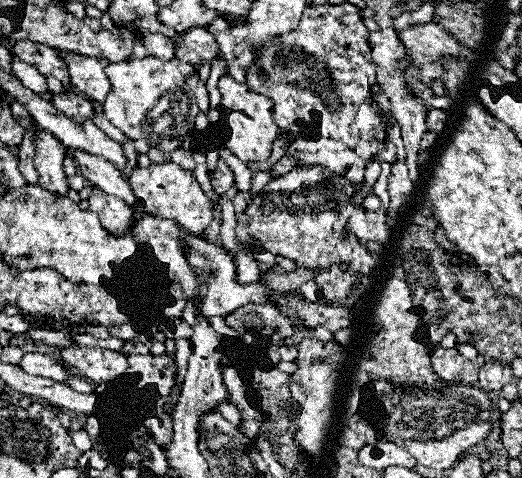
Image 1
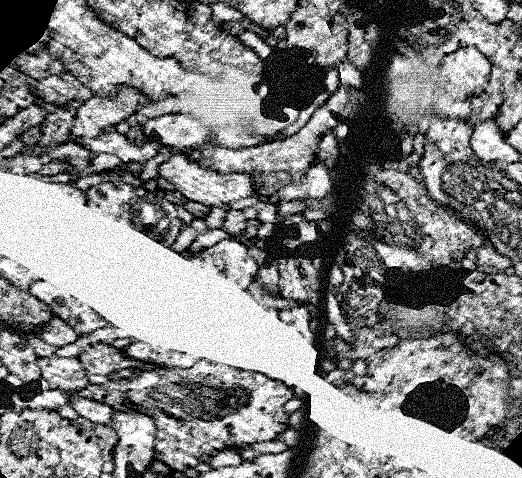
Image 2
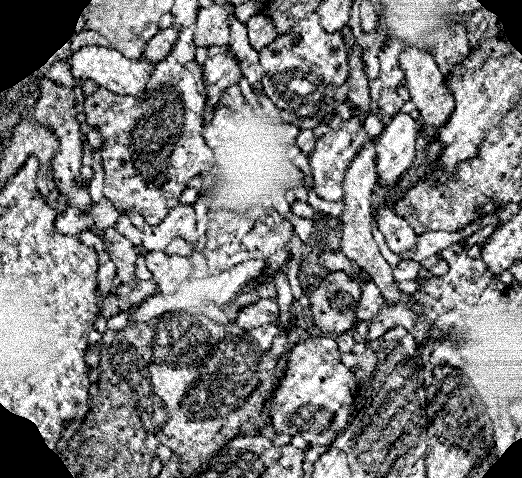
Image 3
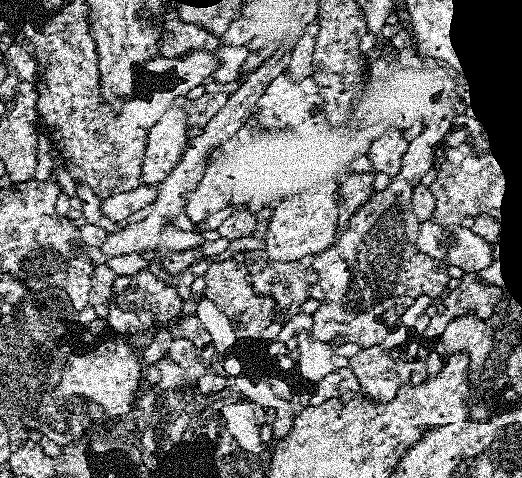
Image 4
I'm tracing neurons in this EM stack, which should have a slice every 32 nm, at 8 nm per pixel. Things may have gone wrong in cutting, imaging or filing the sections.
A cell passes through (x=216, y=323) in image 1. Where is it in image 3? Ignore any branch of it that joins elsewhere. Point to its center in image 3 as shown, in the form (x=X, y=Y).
(x=372, y=301)

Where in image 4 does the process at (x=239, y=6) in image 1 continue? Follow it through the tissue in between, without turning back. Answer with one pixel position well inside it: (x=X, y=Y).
(x=423, y=203)

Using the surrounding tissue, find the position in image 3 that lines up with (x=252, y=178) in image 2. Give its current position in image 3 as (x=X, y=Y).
(x=337, y=202)

